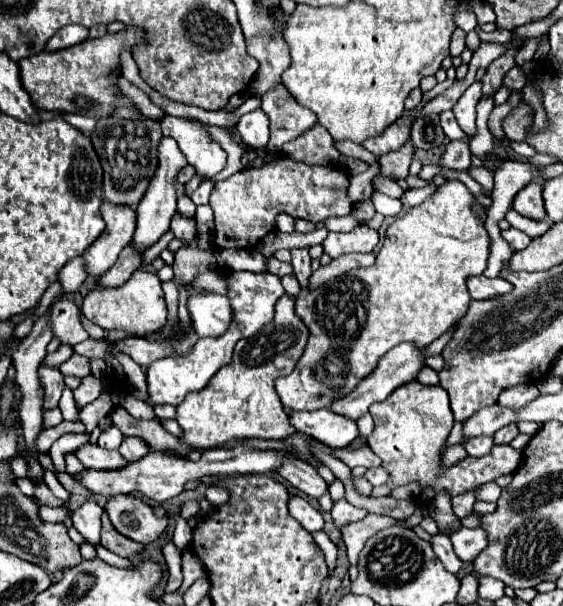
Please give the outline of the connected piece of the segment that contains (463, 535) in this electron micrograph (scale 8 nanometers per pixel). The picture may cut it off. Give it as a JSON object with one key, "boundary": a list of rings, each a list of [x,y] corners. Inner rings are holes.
{"boundary":[[[461,527],[451,535],[451,541],[453,541],[457,557],[465,563],[475,561],[475,557],[489,545],[489,539],[481,527],[477,527],[477,529]]]}

